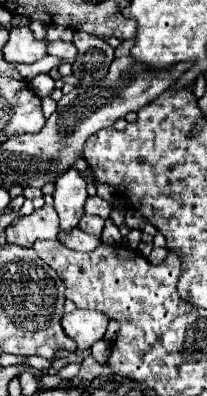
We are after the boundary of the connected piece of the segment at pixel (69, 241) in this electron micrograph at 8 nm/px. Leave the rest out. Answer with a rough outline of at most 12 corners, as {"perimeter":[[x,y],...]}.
{"perimeter":[[60,231],[60,241],[70,249],[94,251],[100,237],[80,231]]}

